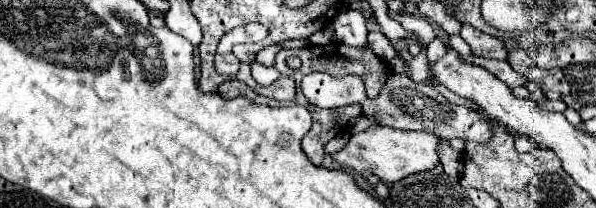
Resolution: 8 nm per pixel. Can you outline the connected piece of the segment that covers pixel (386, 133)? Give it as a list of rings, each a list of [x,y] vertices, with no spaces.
[[[370,126],[364,132],[358,132],[354,136],[350,136],[348,144],[332,154],[332,158],[342,166],[342,168],[352,168],[356,174],[360,176],[370,176],[376,174],[384,184],[394,184],[402,178],[406,178],[408,174],[416,174],[416,172],[426,172],[432,170],[440,158],[436,154],[436,144],[438,144],[438,136],[434,136],[432,132],[424,132],[424,130],[396,130],[390,126]]]

